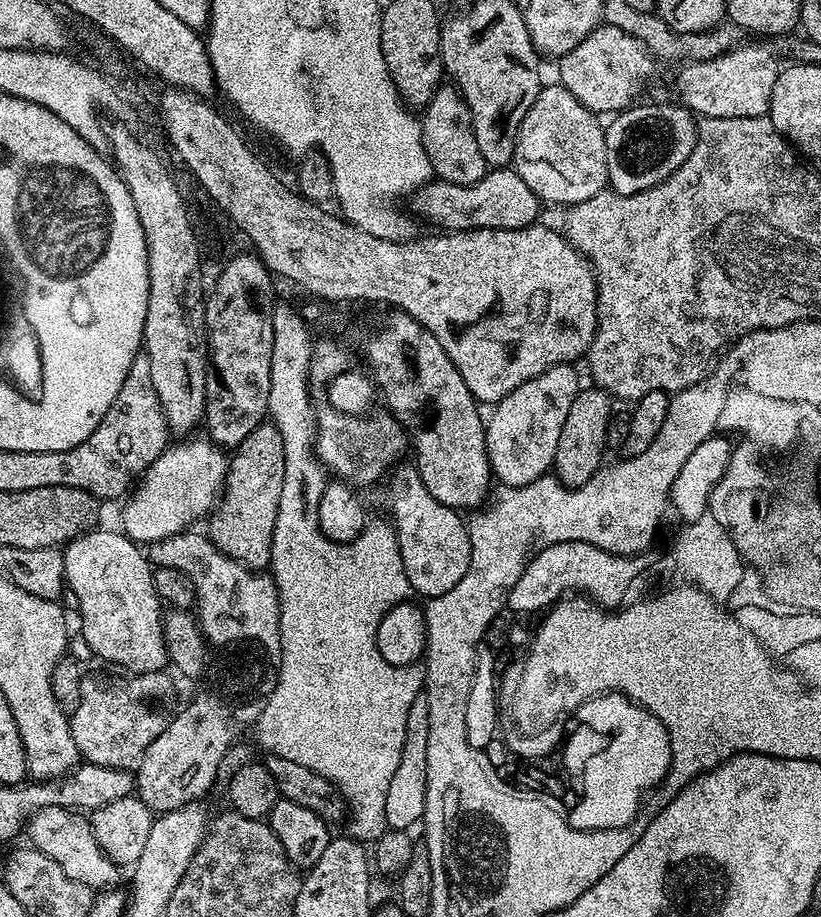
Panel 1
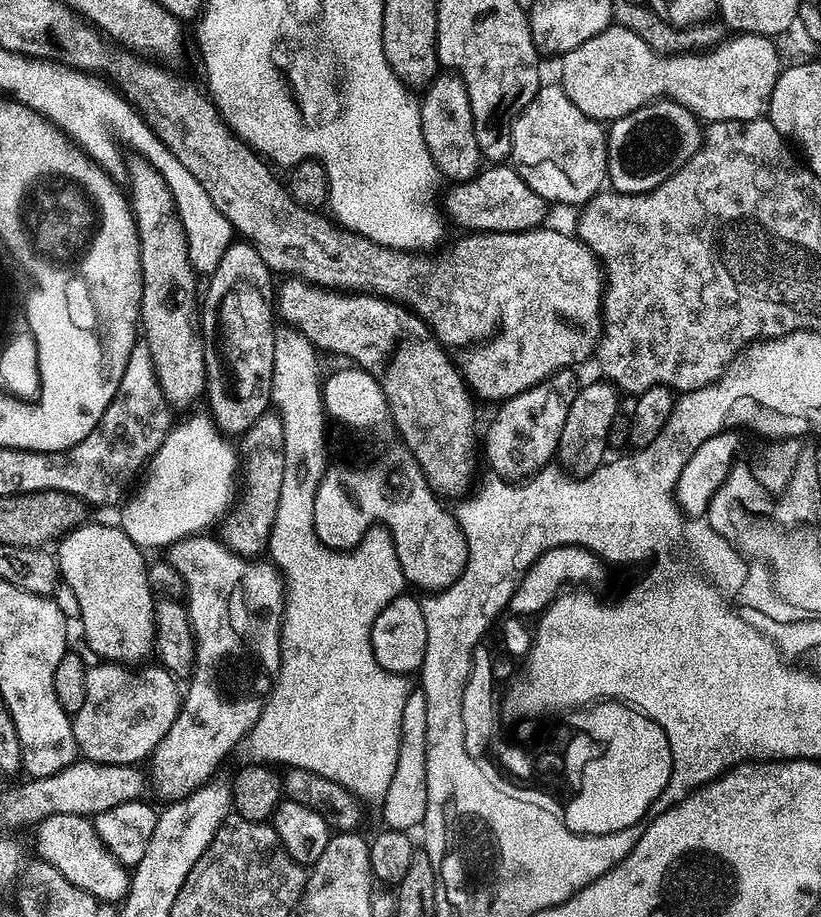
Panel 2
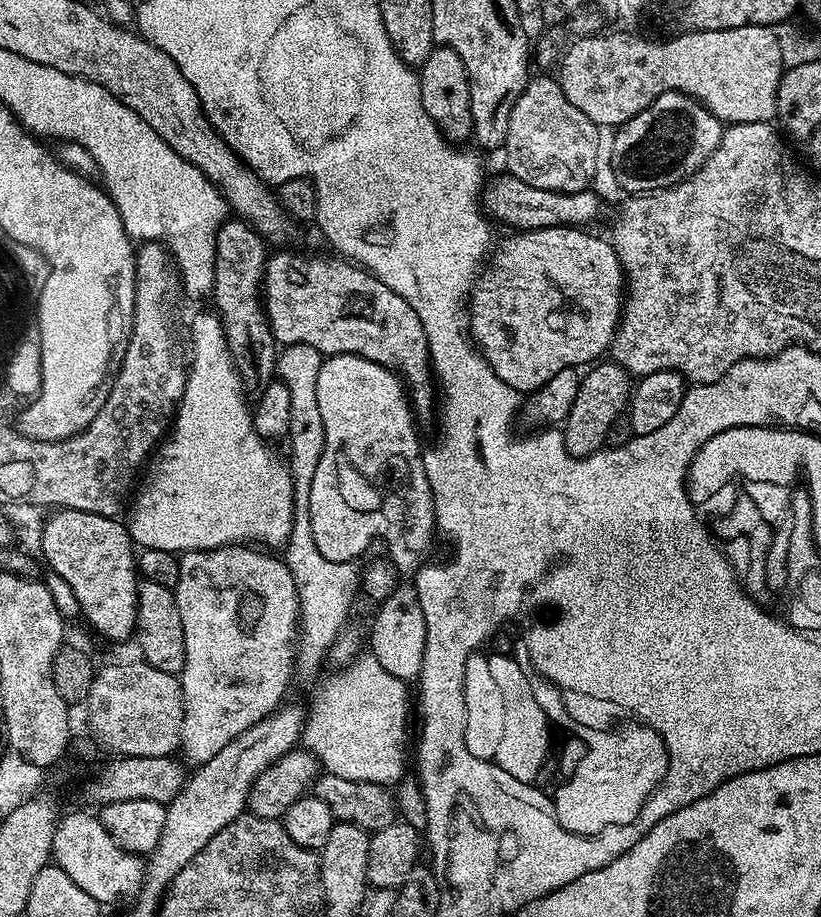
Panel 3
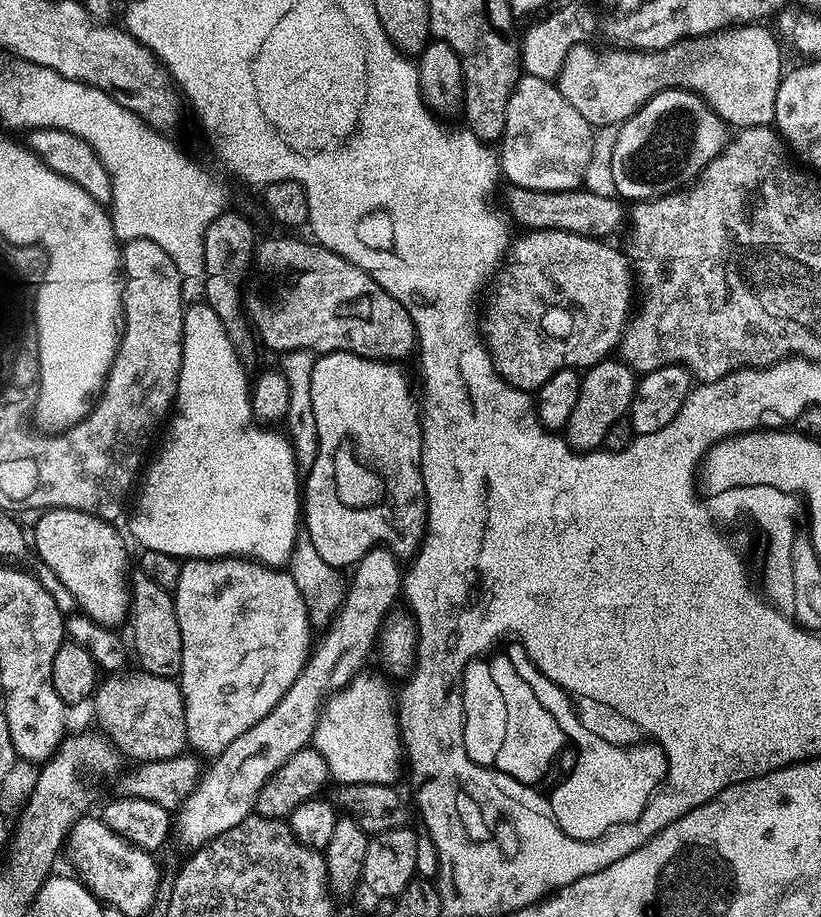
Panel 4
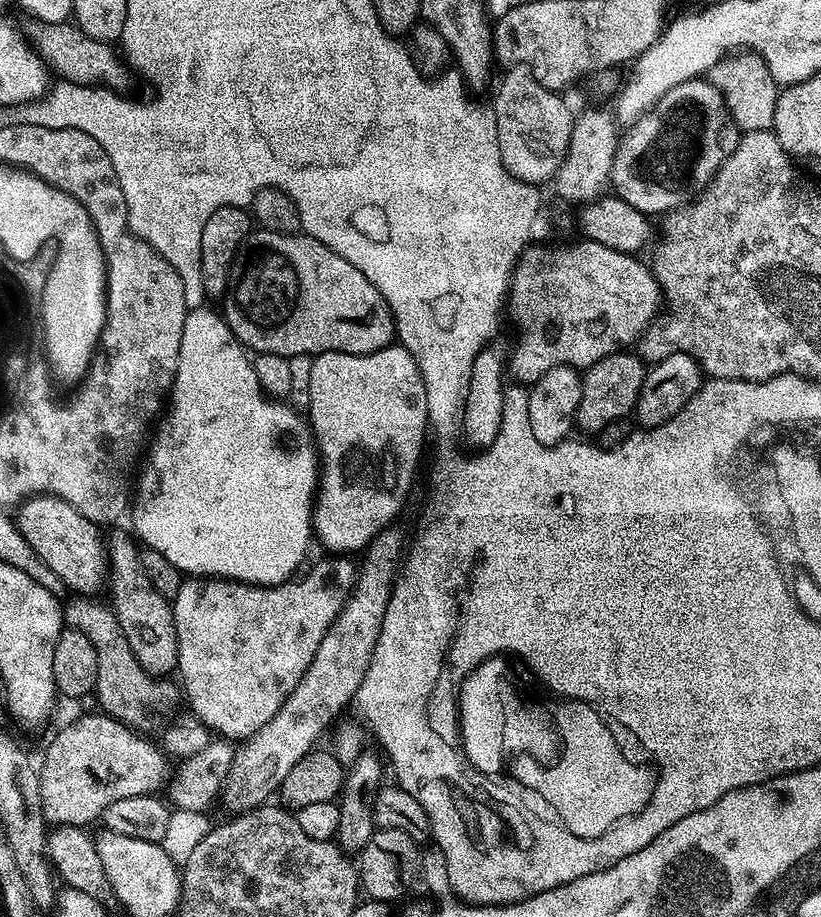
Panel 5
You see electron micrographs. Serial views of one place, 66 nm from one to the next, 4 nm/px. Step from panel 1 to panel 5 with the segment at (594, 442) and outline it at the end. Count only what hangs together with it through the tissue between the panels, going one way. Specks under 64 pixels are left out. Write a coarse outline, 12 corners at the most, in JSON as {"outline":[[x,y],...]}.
{"outline":[[621,350],[582,376],[575,427],[633,415],[645,361]]}

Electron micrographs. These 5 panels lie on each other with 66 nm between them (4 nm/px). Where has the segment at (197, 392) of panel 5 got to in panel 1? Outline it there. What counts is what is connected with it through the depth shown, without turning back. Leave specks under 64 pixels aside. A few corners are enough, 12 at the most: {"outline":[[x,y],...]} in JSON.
{"outline":[[207,438],[175,444],[123,501],[144,546],[207,517],[226,456]]}

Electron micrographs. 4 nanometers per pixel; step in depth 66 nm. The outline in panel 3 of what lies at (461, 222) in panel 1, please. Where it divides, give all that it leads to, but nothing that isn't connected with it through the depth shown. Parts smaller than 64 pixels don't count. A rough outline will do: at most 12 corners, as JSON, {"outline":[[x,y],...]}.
{"outline":[[503,174],[482,189],[497,225],[533,232],[592,226],[592,190],[555,192]]}

